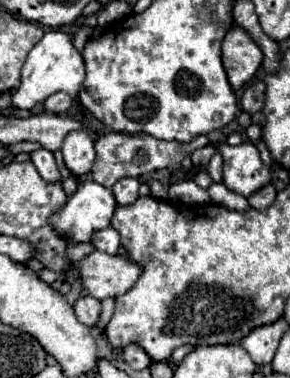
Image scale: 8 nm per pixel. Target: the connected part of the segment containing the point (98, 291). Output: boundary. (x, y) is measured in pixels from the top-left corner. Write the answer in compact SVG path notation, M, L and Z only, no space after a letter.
M94 251L86 259L74 263L74 267L68 271L68 281L72 275L80 273L84 289L96 299L106 299L118 297L132 289L142 271L142 265L126 255Z

